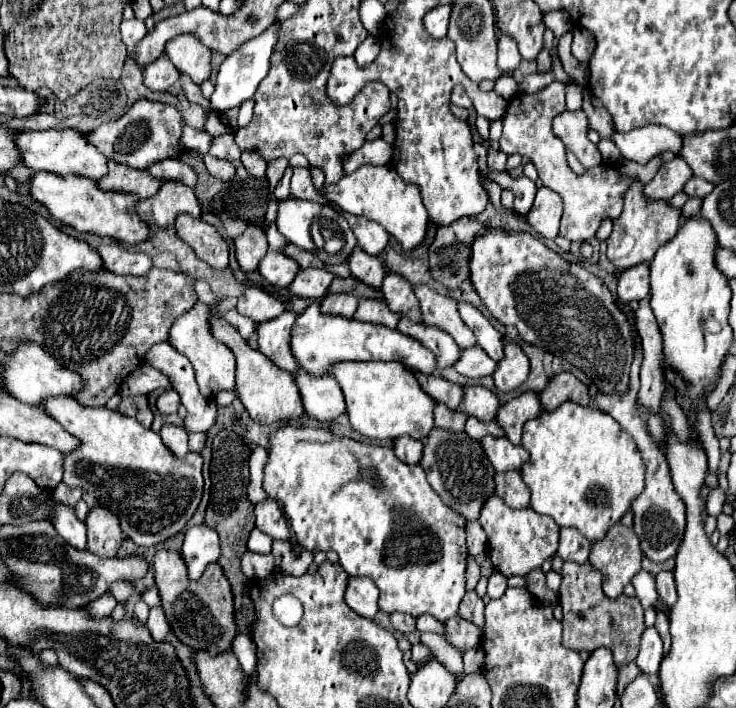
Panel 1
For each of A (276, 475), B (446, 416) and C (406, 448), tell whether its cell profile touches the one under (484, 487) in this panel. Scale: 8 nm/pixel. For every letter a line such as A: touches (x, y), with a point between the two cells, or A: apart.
A: touches (439, 494)
B: touches (449, 429)
C: touches (421, 451)

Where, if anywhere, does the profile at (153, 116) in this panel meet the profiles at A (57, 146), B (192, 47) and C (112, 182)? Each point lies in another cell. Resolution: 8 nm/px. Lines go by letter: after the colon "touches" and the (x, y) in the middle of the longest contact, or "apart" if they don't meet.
A: touches (95, 147)
B: apart
C: touches (126, 165)

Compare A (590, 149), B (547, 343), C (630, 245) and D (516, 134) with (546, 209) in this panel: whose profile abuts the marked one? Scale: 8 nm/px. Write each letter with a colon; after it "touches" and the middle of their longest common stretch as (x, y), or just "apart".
A: apart
B: touches (540, 237)
C: apart
D: touches (562, 205)

